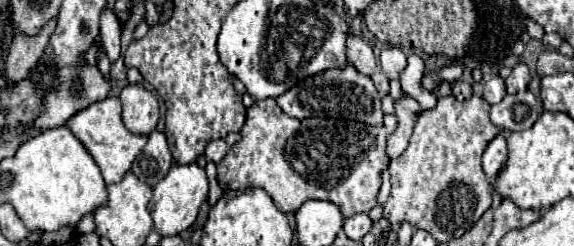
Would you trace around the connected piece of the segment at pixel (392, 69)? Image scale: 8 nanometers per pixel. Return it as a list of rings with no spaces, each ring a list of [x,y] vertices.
[[[387,47],[381,51],[379,55],[379,61],[381,61],[381,69],[383,73],[389,77],[389,83],[391,83],[391,99],[393,103],[397,103],[403,93],[401,93],[401,85],[399,85],[399,73],[403,71],[403,67],[407,65],[407,55],[399,49],[399,47]]]

